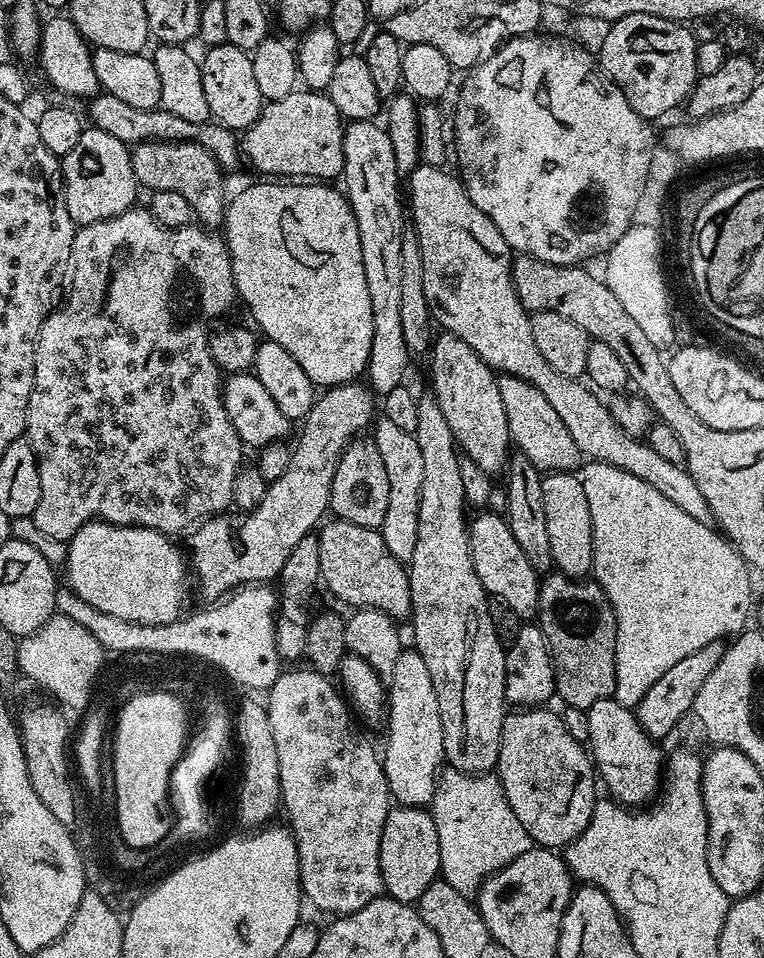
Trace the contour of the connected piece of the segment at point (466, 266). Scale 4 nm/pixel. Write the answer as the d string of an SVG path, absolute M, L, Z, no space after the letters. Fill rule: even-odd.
M422 162L407 177L408 190L406 186L410 222L418 230L418 246L422 250L422 286L426 290L426 302L432 312L433 321L443 331L462 338L462 342L466 342L466 346L470 346L470 350L474 350L474 354L478 354L482 362L490 365L493 372L517 376L530 382L530 386L542 390L546 402L550 402L550 407L558 414L558 418L562 418L566 430L570 430L570 438L574 438L578 450L589 461L618 466L620 470L642 478L642 482L654 486L654 490L662 494L662 498L670 498L670 502L674 502L678 510L690 514L690 518L703 524L712 524L714 519L706 497L702 495L702 490L698 490L698 482L694 482L684 464L675 464L662 458L643 439L623 428L616 420L613 409L609 405L607 408L599 400L601 397L583 379L558 374L558 370L554 370L554 366L550 366L550 362L542 358L542 353L534 343L531 315L522 306L512 281L512 247L508 245L506 238L502 238L498 226L494 226L494 222L490 222L490 218L486 218L486 214L482 214L482 210L474 206L459 175L452 173L451 176L450 173L443 172L444 170L435 164Z

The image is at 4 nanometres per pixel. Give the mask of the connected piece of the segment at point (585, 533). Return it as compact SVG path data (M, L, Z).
M576 472L547 473L542 479L542 503L546 509L546 527L555 571L573 578L587 577L594 562L594 534L590 506L580 476Z

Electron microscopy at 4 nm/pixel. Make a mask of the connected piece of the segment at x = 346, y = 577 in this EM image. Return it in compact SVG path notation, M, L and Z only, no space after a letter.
M339 518L330 520L318 528L318 562L323 587L328 587L342 603L352 604L353 609L377 608L397 622L407 621L412 614L407 567L388 553L377 529Z

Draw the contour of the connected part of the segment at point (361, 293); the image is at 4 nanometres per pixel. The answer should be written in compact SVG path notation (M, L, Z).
M264 182L268 184L252 184L244 188L236 197L227 201L224 210L222 235L228 246L228 253L232 259L234 282L237 297L248 307L250 315L256 319L255 327L269 340L278 342L302 370L306 370L312 383L317 386L335 386L337 384L351 384L357 378L365 375L370 358L371 339L374 336L373 319L371 317L370 293L366 288L365 271L362 266L362 245L358 232L354 210L348 204L345 193L339 187L328 182Z

